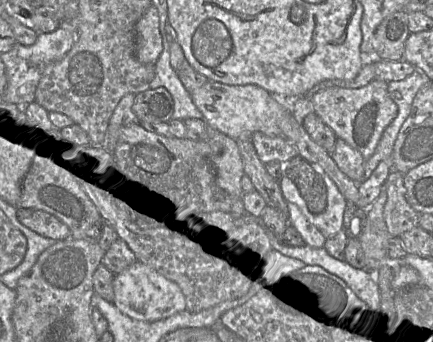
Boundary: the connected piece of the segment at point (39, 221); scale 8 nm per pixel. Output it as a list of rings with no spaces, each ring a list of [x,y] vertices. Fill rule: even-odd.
[[[17,209],[17,218],[21,224],[46,238],[61,241],[70,238],[67,225],[48,212],[35,209]]]

